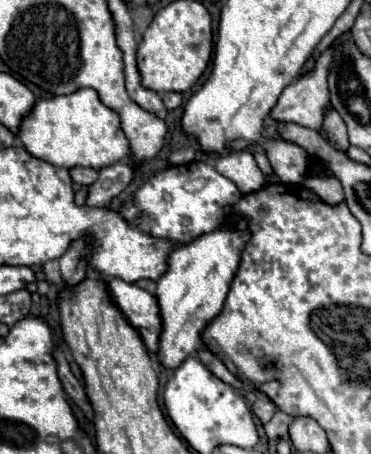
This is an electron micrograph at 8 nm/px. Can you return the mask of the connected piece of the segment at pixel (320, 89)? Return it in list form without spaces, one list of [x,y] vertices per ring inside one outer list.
[[[332,48],[324,50],[324,54],[320,54],[314,70],[310,74],[302,74],[298,76],[290,86],[284,88],[284,92],[278,98],[278,104],[270,110],[270,118],[278,120],[278,122],[296,122],[300,126],[312,128],[312,130],[320,130],[322,126],[322,118],[324,118],[324,106],[328,104],[328,66],[332,62]]]

